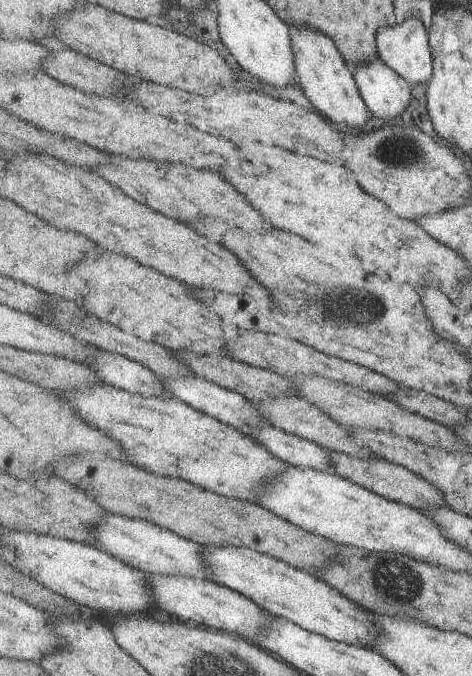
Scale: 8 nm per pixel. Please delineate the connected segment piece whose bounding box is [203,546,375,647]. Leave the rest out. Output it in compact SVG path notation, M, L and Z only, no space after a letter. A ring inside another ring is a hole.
M209 546L205 548L203 560L208 563L211 576L213 576L216 583L229 586L229 588L241 592L247 598L251 598L251 600L257 602L261 608L273 612L273 614L283 620L289 619L296 622L299 626L311 632L322 634L327 638L349 643L350 645L368 646L374 629L374 613L365 609L359 603L347 598L343 592L339 592L337 588L333 588L325 580L319 580L314 573L295 568L282 560L277 560L275 557L263 554L249 547Z

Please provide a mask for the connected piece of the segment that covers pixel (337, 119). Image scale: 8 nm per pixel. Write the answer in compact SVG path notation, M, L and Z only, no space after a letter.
M311 28L295 30L293 40L293 54L295 54L295 68L304 96L310 101L315 110L335 122L337 126L353 126L355 130L367 124L371 112L357 88L357 81L351 70L345 64L342 52L337 50L335 42Z

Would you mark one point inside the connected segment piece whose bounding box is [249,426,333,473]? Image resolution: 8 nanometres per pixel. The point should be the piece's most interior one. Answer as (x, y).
(300, 452)

